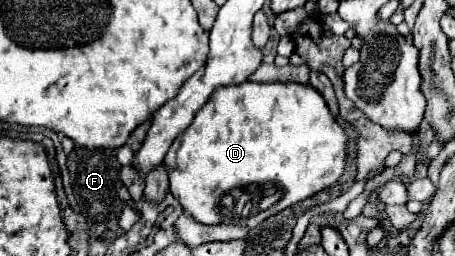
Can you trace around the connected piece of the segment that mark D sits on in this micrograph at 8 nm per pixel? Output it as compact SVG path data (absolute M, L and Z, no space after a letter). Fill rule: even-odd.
M243 82L243 84L233 84L233 86L223 86L221 90L217 90L217 94L213 94L213 98L209 98L209 102L197 110L191 126L175 138L175 142L171 144L163 164L167 168L167 176L171 182L169 192L175 196L175 200L183 206L183 210L187 214L191 214L197 222L201 224L237 224L237 226L247 226L247 228L255 228L259 226L263 220L267 220L269 216L325 190L331 188L339 176L343 174L345 168L345 158L347 158L347 134L345 130L337 124L337 120L333 118L333 114L329 114L329 108L325 104L325 100L321 98L321 94L317 90L313 90L309 84L295 84L295 82L265 82L265 84L257 84L257 82ZM233 198L233 206L223 206L221 202Z

